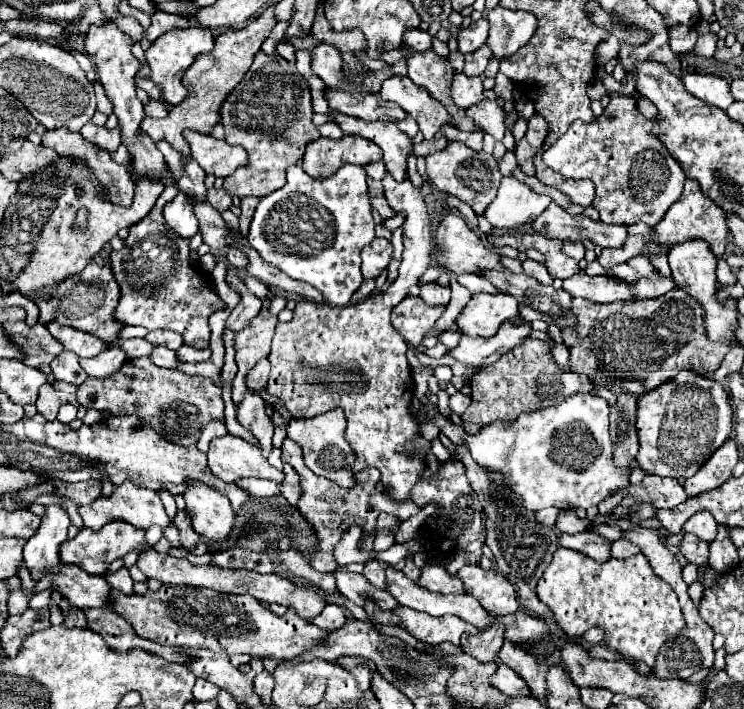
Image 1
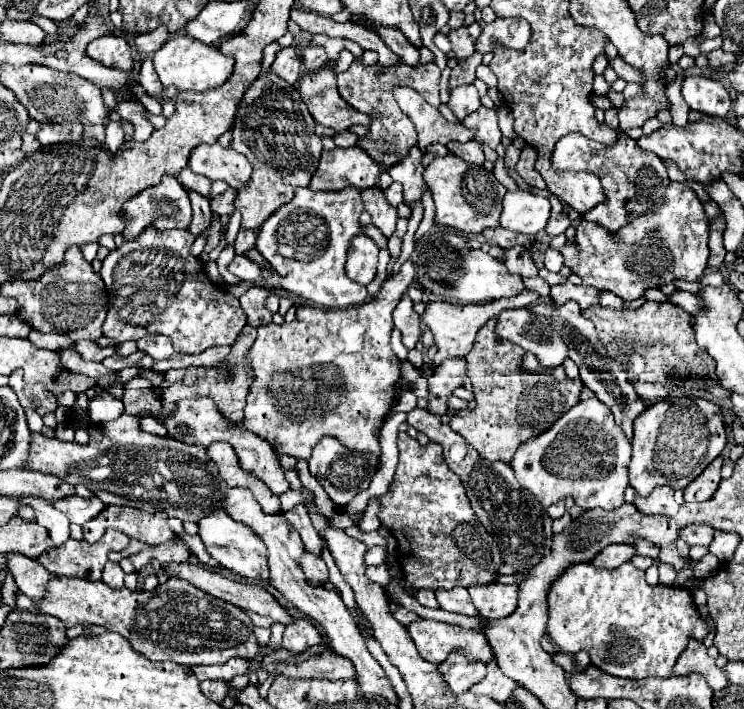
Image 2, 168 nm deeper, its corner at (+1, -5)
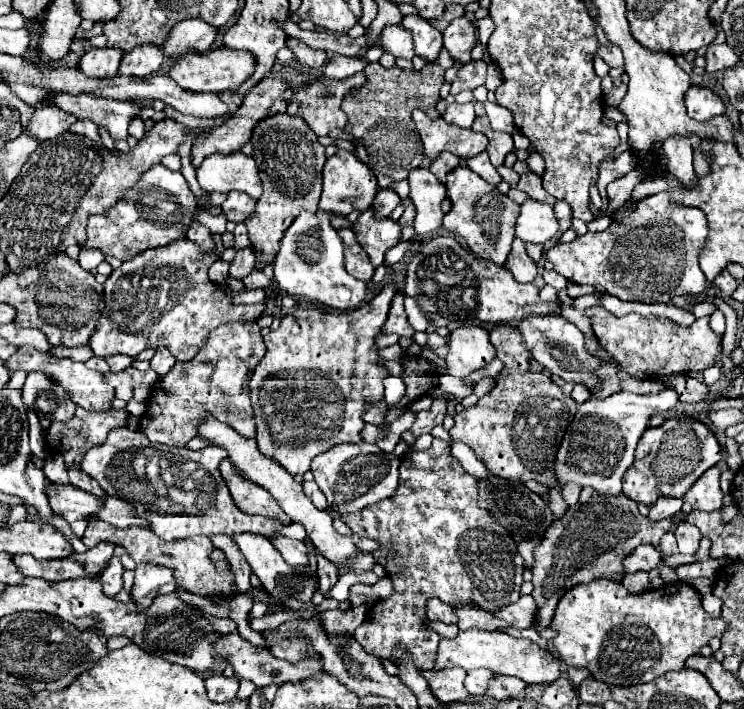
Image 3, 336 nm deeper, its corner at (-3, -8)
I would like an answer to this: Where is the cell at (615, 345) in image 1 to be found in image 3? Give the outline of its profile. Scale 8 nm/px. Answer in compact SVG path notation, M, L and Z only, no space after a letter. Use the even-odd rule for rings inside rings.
M602 306L588 308L586 316L592 320L592 328L600 346L616 358L624 372L638 380L652 380L654 376L670 376L682 372L702 372L704 368L716 364L722 338L712 332L708 318L698 318L690 326L678 326L672 320L660 316L626 314L618 318Z

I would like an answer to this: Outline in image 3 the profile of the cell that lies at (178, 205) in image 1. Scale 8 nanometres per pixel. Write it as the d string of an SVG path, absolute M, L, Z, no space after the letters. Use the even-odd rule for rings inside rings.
M156 164L152 170L146 170L140 176L140 182L136 182L136 186L132 186L132 190L128 190L128 194L124 194L124 198L112 206L112 210L106 210L104 214L92 214L92 218L88 218L88 240L80 244L80 248L96 248L104 256L114 256L124 262L144 250L162 248L184 238L196 210L196 196L188 188L184 176L164 168L162 164Z

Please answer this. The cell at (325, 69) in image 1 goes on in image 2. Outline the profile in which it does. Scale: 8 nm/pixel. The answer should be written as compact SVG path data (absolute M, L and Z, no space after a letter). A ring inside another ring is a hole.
M304 47L300 49L300 57L308 71L320 71L320 67L326 67L328 63L328 55L322 47Z

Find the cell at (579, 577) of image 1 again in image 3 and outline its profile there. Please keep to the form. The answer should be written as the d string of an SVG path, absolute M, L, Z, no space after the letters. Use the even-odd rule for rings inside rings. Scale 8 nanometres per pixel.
M594 580L590 584L574 586L562 596L550 628L558 632L552 644L568 666L586 668L596 680L612 686L634 686L652 682L670 670L682 670L688 656L698 654L698 650L706 646L710 638L726 632L726 622L710 616L702 608L702 596L692 584L686 582L666 584L658 590L648 590L642 594L630 594L620 582Z

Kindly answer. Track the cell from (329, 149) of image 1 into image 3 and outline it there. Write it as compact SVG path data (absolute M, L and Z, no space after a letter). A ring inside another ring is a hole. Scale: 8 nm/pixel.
M338 150L332 158L326 160L322 174L324 174L324 182L322 182L322 196L318 210L338 216L348 216L352 210L364 212L366 208L370 208L372 198L378 192L378 184L372 170L368 170L368 166L364 166L352 152Z

